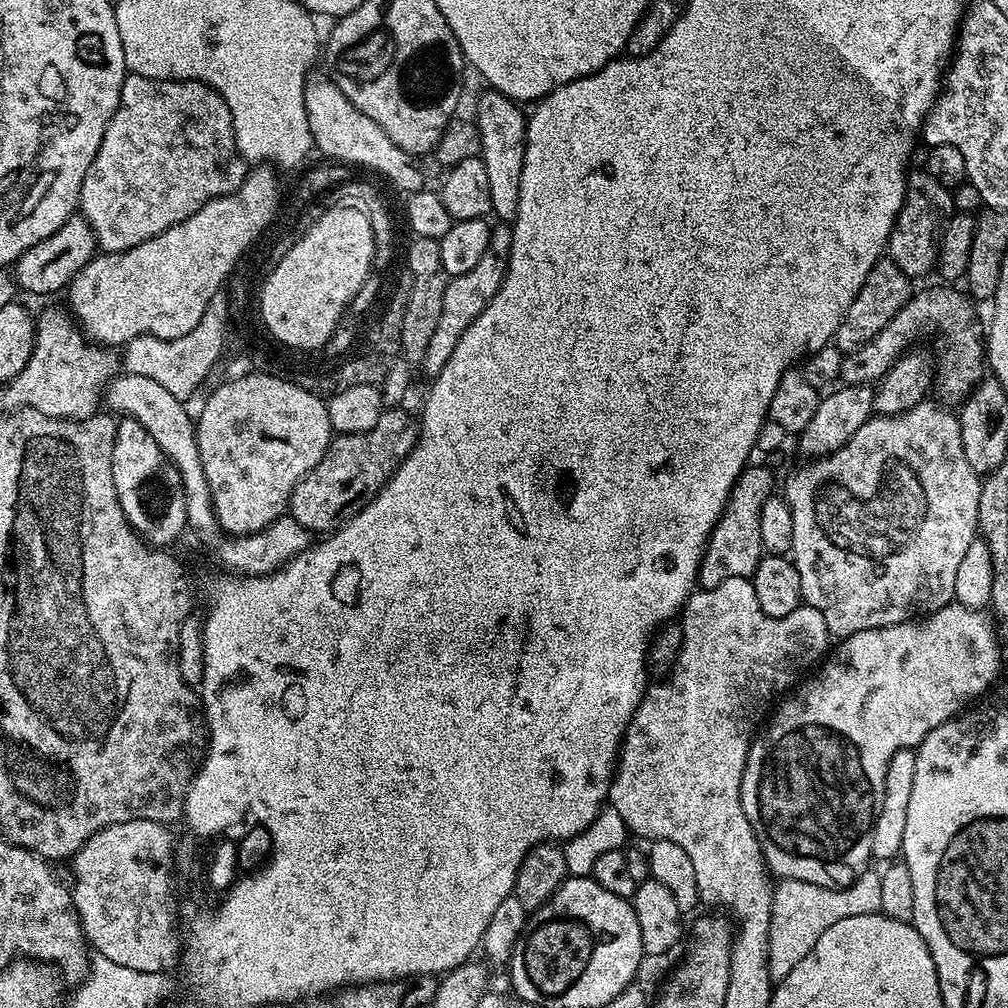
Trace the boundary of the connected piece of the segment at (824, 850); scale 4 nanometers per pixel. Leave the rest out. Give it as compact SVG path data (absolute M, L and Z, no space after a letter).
M955 602L947 604L944 608L939 608L937 612L923 618L908 620L905 624L895 624L894 626L862 630L858 634L850 634L843 637L837 644L840 645L837 648L835 645L831 649L830 655L827 657L829 660L825 662L820 676L809 675L808 681L805 679L795 691L785 695L779 701L779 704L781 703L780 709L776 713L774 713L775 711L771 713L773 716L772 721L770 721L771 716L767 721L767 724L769 723L768 729L766 729L766 724L763 731L753 739L746 758L742 786L740 787L742 810L760 843L764 863L767 864L769 873L780 880L801 880L823 888L849 888L862 873L869 871L869 849L864 846L861 848L852 847L859 842L860 835L862 835L862 840L865 833L871 829L876 810L882 802L882 794L886 786L886 770L890 766L890 758L903 748L915 749L926 738L926 734L930 734L930 730L934 730L952 717L960 715L973 701L983 697L997 683L998 677L996 675L1000 672L1000 647L1002 647L997 625L987 611L967 608Z

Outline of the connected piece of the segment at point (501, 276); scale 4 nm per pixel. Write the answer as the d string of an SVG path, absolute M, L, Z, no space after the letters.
M500 222L492 228L490 242L486 246L486 254L482 254L482 259L478 261L478 266L474 270L466 270L466 274L453 276L446 286L446 298L442 298L442 315L438 317L438 330L434 330L434 338L430 338L430 346L426 350L422 361L422 367L429 374L435 374L446 366L450 354L454 354L454 346L458 346L458 338L466 334L466 330L486 310L490 298L498 294L502 282L506 278L508 268L508 255L512 245L512 230L507 223Z

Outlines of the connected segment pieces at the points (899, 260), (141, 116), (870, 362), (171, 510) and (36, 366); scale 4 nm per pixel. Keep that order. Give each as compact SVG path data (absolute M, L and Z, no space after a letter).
M909 171L904 181L904 207L888 235L887 255L910 278L924 276L936 267L938 233L953 211L953 193L943 188L930 173Z
M128 74L125 75L122 82L120 101L106 126L106 134L102 134L102 146L98 146L98 154L94 154L94 162L90 162L90 170L86 170L86 178L82 178L78 208L89 226L94 230L96 247L101 253L125 252L126 249L138 246L142 242L170 230L170 226L190 218L190 214L202 210L202 206L206 206L206 202L219 196L227 196L229 192L239 188L245 175L246 161L236 147L230 106L226 106L226 102L210 85L197 80L155 80L154 78Z
M940 286L944 288L928 288L925 292L917 291L909 300L908 304L902 310L898 310L898 314L894 314L894 318L890 318L890 322L886 322L886 326L878 334L874 334L874 338L870 338L870 342L866 342L866 346L862 346L858 350L847 353L840 361L839 379L845 385L854 384L867 385L869 382L879 382L890 370L892 363L899 356L909 351L911 340L916 340L920 336L920 332L937 332L941 336L940 340L940 357L934 360L934 396L941 405L959 406L967 400L971 392L976 389L977 384L986 376L986 340L982 335L982 324L976 321L976 312L973 301L969 299L963 291L960 292L956 286Z
M121 419L116 425L116 441L112 451L112 469L114 470L114 490L118 490L118 502L122 502L122 510L130 522L130 526L150 548L167 549L188 528L186 518L186 494L182 486L182 478L176 469L176 463L164 453L162 446L150 438L146 426L142 422Z
M75 323L37 327L36 345L22 374L8 381L3 407L8 410L35 408L59 420L85 420L97 415L102 397L122 368L122 360L111 347L89 342Z

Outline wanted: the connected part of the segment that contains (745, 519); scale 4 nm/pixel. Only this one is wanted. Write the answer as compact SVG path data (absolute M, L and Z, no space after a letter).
M749 466L740 473L730 490L722 514L704 545L704 557L698 573L701 589L718 586L726 582L726 578L750 578L756 573L756 567L765 555L758 521L762 518L762 505L766 503L766 498L772 495L772 476L766 469Z

